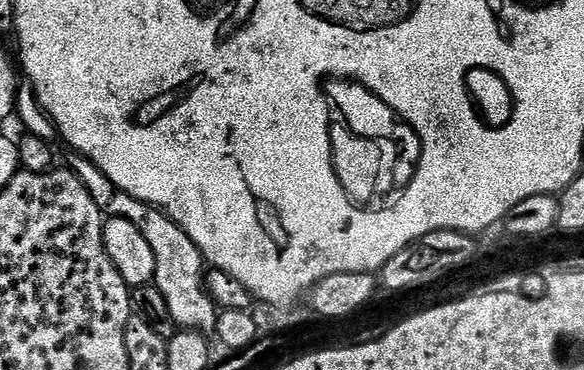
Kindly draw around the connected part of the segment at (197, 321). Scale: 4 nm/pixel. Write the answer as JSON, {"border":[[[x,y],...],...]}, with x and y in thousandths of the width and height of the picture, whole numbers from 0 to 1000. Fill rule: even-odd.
{"border":[[[132,419],[122,422],[116,438],[118,454],[151,505],[151,527],[158,527],[158,549],[175,565],[183,589],[204,586],[219,592],[219,603],[233,603],[240,622],[240,635],[253,646],[253,668],[260,668],[260,689],[267,689],[267,743],[262,768],[281,797],[288,816],[288,841],[295,849],[300,881],[307,892],[322,897],[339,897],[348,905],[370,903],[370,873],[373,870],[375,832],[360,803],[360,789],[353,781],[353,741],[356,719],[346,700],[346,681],[315,635],[295,589],[279,565],[269,565],[265,554],[247,549],[199,505],[164,441],[158,441],[149,424]]]}

